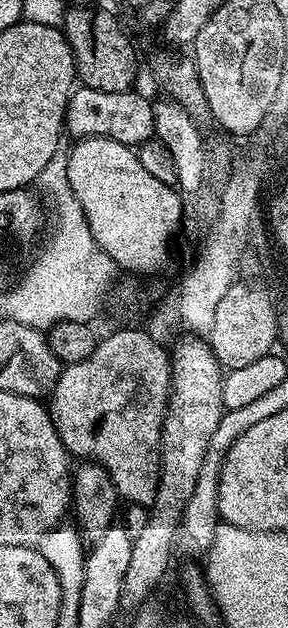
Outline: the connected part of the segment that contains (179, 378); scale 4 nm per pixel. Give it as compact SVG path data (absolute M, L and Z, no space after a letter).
M185 336L182 342L171 346L169 363L169 402L161 420L161 447L159 448L159 484L155 500L148 507L148 518L143 532L133 538L131 560L123 576L121 610L136 612L146 605L145 597L160 584L169 556L175 550L175 535L179 530L181 513L185 510L191 492L199 478L206 448L223 413L221 380L223 367L217 363L213 349L200 337Z

